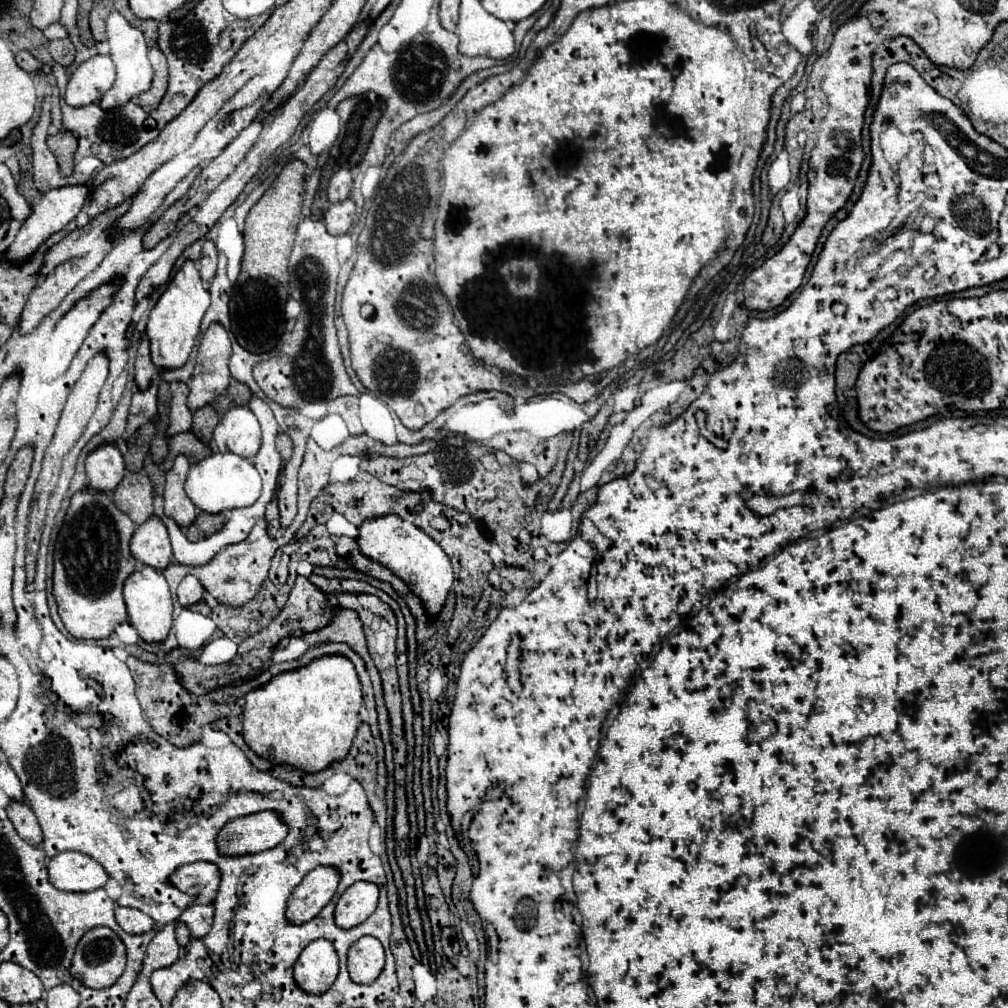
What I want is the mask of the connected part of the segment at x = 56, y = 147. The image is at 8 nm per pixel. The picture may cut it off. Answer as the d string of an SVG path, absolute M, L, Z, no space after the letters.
M63 131L63 133L51 135L47 139L47 145L59 163L61 175L63 177L71 175L73 173L73 155L77 151L77 139L69 131Z

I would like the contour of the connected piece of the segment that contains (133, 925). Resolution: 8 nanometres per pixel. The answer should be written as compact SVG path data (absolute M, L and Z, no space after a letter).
M117 907L115 917L117 917L117 923L123 927L123 931L127 933L143 935L155 927L155 921L149 915L131 907Z

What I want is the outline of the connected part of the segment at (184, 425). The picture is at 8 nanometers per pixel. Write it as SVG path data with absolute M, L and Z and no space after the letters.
M177 383L175 391L173 391L173 399L171 399L171 413L169 413L169 435L177 435L183 431L191 429L191 417L193 413L187 407L187 395L189 395L189 387L185 383Z

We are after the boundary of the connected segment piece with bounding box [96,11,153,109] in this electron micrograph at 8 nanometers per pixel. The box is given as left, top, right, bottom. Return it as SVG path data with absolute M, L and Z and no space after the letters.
M113 11L107 17L107 37L109 37L108 40L96 43L96 47L98 47L96 55L109 55L113 59L113 65L115 65L113 87L101 99L103 109L113 109L113 107L125 105L127 101L135 99L145 89L149 89L151 79L153 79L153 69L151 69L151 63L147 59L147 45L145 45L143 33L139 29L131 27L129 21L119 11Z

